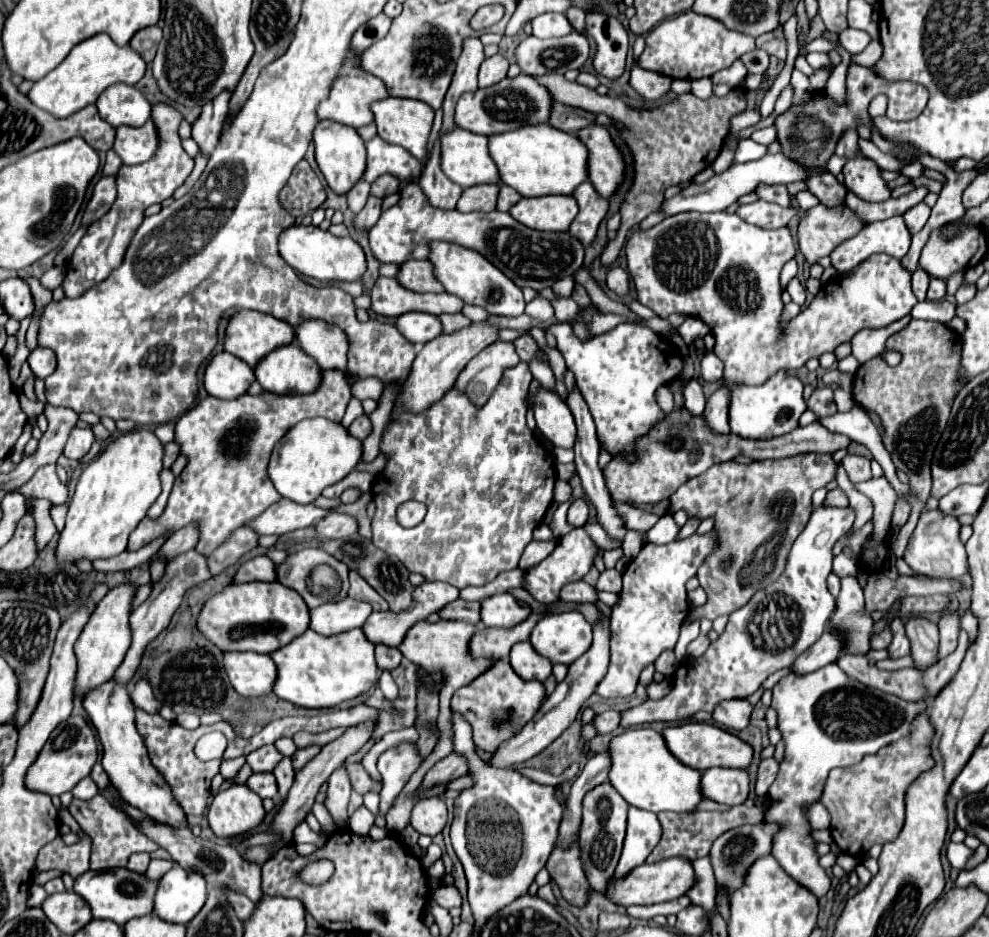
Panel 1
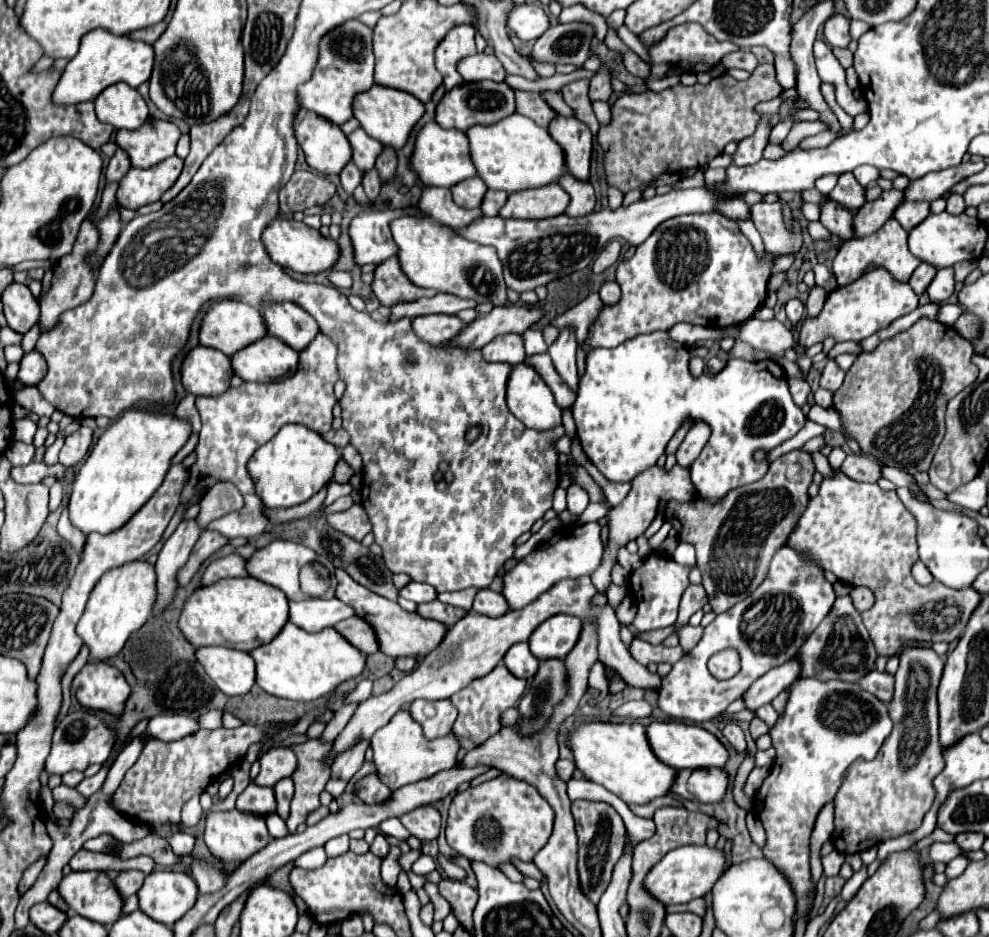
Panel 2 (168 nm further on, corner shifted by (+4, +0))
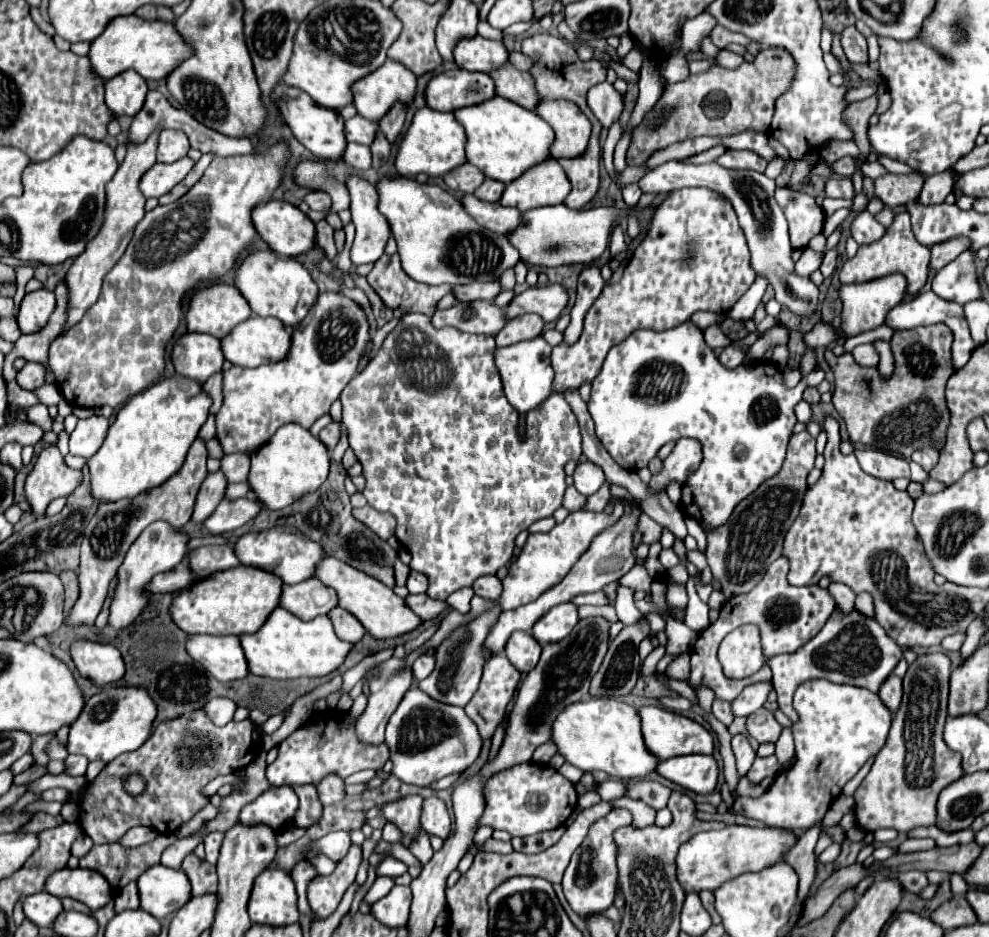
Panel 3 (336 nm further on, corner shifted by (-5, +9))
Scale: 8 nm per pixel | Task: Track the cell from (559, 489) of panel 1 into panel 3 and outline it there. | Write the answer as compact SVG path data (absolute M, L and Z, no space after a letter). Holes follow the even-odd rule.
M568 487L564 495L564 507L568 511L580 511L584 509L584 505L586 505L586 497L582 497L574 487Z

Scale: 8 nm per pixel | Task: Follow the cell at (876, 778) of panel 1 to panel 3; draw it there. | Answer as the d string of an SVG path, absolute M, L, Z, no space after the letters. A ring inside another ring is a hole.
M944 653L920 655L916 663L908 667L902 705L894 713L888 741L854 793L858 825L864 831L874 833L878 829L892 827L908 833L914 827L934 825L936 799L940 791L964 775L962 757L942 741L942 729L948 715L948 681L950 659Z

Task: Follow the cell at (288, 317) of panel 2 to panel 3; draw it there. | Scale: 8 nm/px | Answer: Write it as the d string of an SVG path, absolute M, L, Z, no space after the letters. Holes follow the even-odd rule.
M252 251L244 255L234 271L234 287L242 293L242 297L246 297L254 315L276 317L286 327L298 325L318 297L318 287L308 269L294 257L280 259L274 251Z

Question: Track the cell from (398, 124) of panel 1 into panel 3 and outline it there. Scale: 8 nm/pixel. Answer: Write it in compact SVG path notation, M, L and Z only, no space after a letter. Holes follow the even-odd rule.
M388 59L370 75L352 85L354 107L358 115L380 121L394 101L410 103L416 91L416 75L402 63Z

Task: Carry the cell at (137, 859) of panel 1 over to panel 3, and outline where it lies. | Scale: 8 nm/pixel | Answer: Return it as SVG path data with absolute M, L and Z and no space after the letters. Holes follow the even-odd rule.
M136 883L126 885L126 889L122 889L122 893L114 899L114 911L126 911L126 909L138 909L140 901L138 901L138 889Z

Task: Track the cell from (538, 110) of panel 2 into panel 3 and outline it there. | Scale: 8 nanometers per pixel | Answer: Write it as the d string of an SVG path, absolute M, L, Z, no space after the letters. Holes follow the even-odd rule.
M506 61L500 69L492 69L488 75L494 81L494 93L526 109L536 107L538 93L534 93L534 81L530 81L526 71L520 71L510 61Z

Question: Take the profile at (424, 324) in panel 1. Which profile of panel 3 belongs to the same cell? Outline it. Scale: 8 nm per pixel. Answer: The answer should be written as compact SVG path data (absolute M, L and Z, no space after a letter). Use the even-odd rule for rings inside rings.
M494 301L456 303L446 311L436 311L432 317L434 327L456 327L472 335L496 335L508 323L506 313Z

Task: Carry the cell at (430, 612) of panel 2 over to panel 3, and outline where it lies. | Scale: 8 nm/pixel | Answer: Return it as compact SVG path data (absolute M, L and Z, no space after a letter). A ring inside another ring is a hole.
M408 595L404 599L404 603L422 619L422 621L430 621L432 617L440 615L442 611L448 609L448 605L444 601L430 601L430 597L426 595Z

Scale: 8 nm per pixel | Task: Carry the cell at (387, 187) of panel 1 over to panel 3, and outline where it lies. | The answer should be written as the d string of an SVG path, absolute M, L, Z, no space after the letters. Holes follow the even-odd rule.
M394 103L392 109L380 119L380 129L390 143L394 143L396 137L400 135L402 125L404 125L404 117L406 117L406 105L404 103Z

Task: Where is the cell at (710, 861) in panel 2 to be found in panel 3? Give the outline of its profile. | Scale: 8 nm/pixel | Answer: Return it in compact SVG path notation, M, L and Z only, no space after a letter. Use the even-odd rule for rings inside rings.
M728 825L722 831L698 833L690 841L680 847L676 865L678 865L678 881L686 889L686 893L700 893L704 889L714 891L722 883L730 881L748 871L762 871L764 867L772 867L798 843L798 837L784 829L774 827L750 827L750 825Z

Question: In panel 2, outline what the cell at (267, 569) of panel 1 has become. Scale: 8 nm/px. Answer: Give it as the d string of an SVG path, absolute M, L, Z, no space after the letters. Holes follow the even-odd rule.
M231 554L231 556L219 558L209 564L209 568L203 574L203 584L209 586L209 584L215 584L225 578L245 578L245 576L249 576L247 558L243 558L239 554Z

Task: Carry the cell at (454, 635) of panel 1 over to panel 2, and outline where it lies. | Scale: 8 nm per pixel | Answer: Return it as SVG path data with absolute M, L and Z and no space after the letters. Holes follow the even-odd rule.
M343 568L335 570L335 578L337 578L337 594L335 596L339 600L343 600L345 604L353 606L359 616L363 616L365 620L371 622L371 626L377 630L377 640L379 640L379 648L383 654L393 656L393 658L411 656L411 658L419 660L419 658L425 658L427 654L431 654L433 648L437 648L439 642L445 638L447 626L443 622L427 620L419 614L403 610L397 602L391 602L383 596L377 596L375 592L357 584Z

